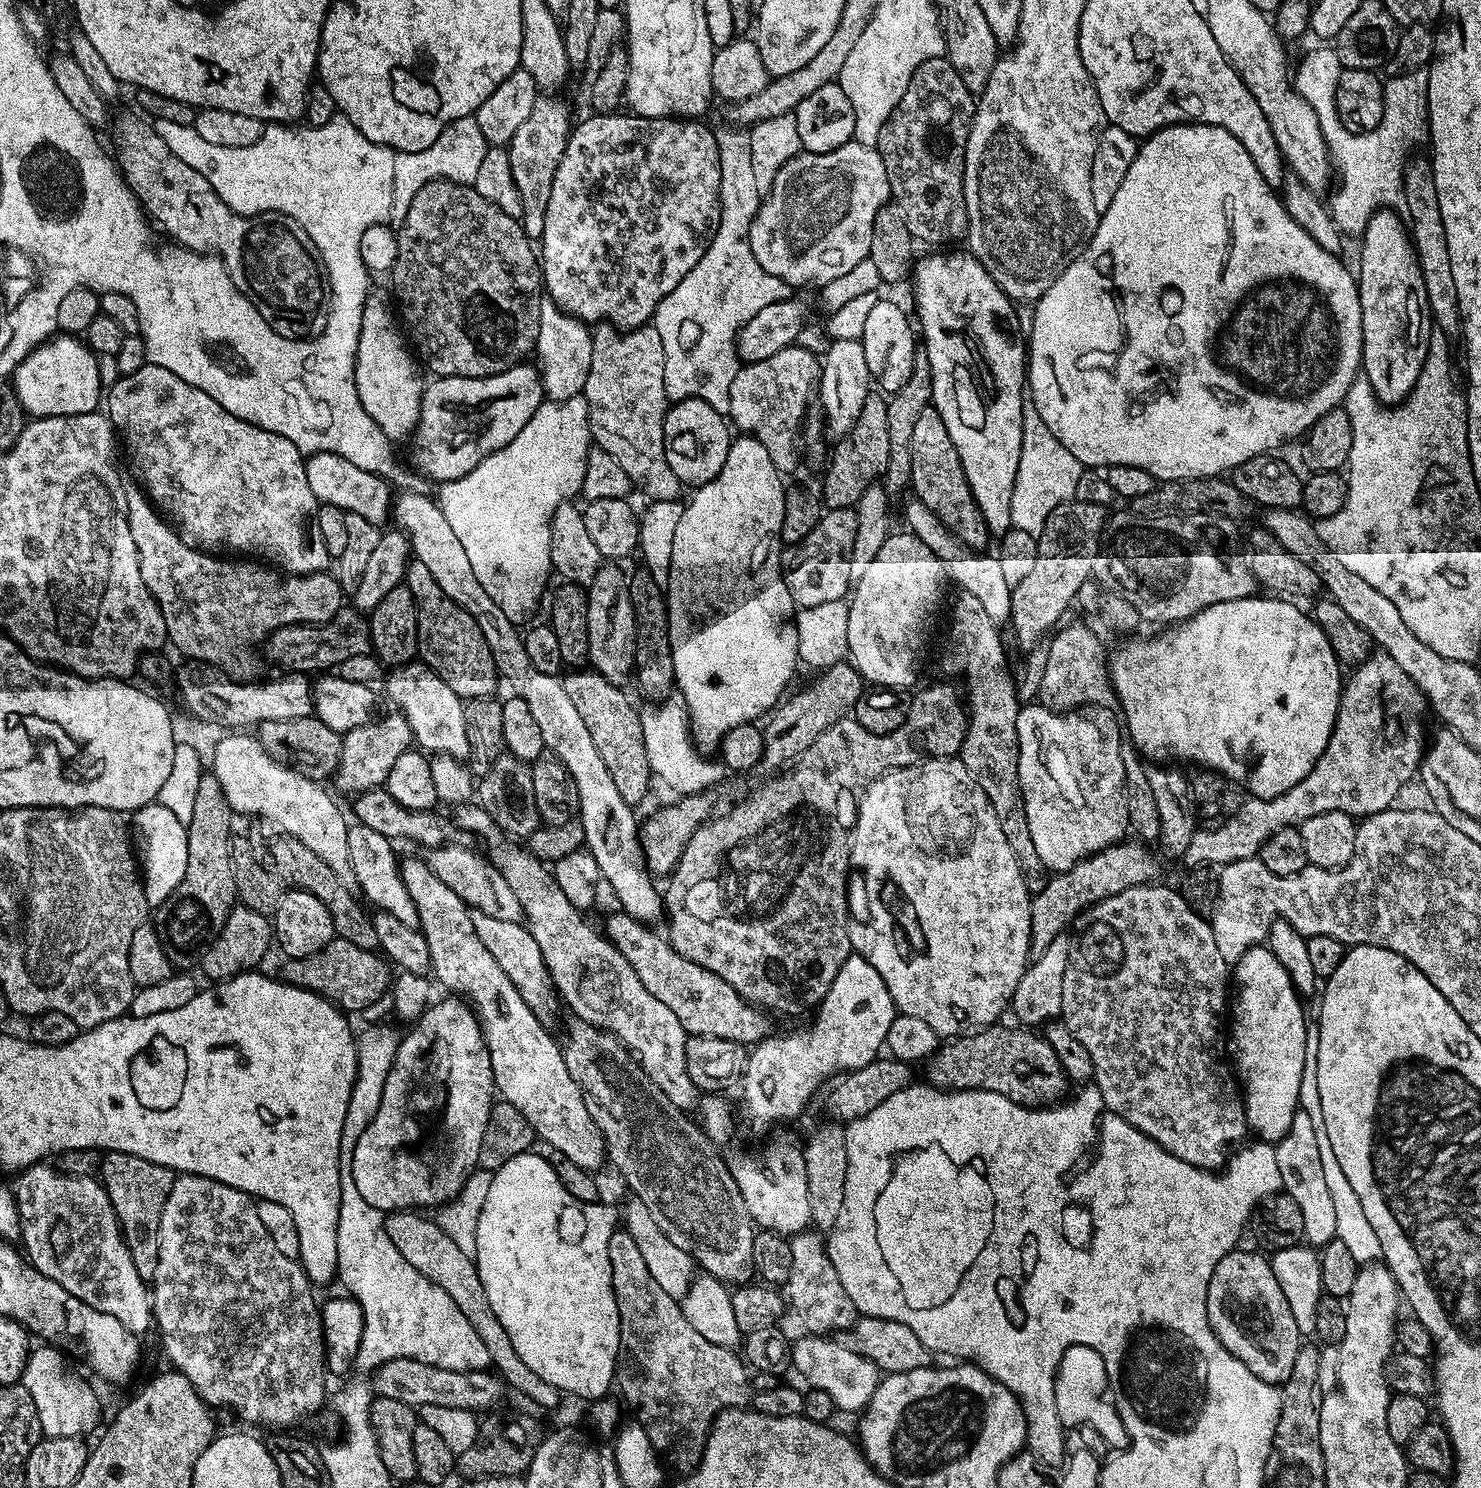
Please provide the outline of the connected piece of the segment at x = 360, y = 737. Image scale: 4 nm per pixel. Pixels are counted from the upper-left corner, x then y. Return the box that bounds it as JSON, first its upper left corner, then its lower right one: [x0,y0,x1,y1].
[334,714,414,794]

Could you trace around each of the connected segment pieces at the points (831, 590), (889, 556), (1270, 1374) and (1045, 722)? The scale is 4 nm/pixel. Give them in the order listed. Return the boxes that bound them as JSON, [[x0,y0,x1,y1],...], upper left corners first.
[[780,508,858,608],[848,530,946,690],[1206,1250,1302,1386],[1016,702,1130,874]]

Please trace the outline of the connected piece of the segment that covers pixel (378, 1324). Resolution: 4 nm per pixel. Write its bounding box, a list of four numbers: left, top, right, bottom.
[336,1198,492,1372]

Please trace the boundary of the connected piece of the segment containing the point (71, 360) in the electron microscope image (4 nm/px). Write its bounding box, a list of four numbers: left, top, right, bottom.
[10,334,102,418]

